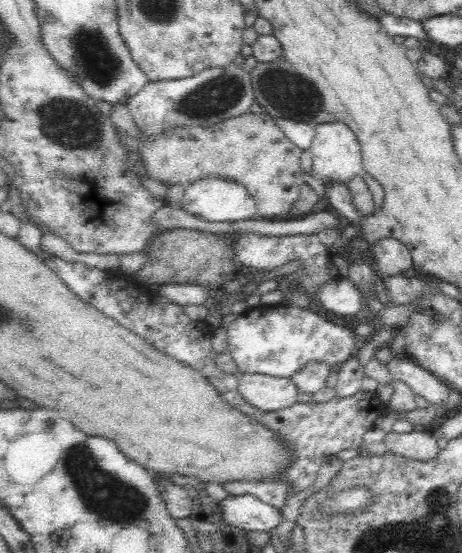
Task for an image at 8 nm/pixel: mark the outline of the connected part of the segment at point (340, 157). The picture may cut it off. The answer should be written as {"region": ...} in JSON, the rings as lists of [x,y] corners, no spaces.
{"region":[[[343,122],[317,124],[314,127],[314,132],[310,146],[312,169],[315,171],[313,176],[319,178],[324,186],[327,182],[343,182],[347,185],[355,175],[363,174],[362,149],[356,135],[347,124]]]}

